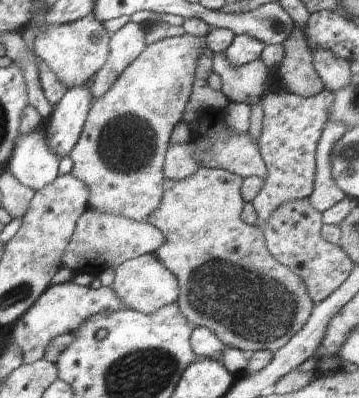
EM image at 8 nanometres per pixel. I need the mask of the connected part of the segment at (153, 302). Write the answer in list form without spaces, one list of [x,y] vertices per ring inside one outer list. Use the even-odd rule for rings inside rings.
[[[144,254],[122,262],[114,268],[115,278],[111,285],[117,298],[123,301],[127,309],[149,314],[157,309],[178,300],[178,280],[176,276],[163,266],[155,254]]]

